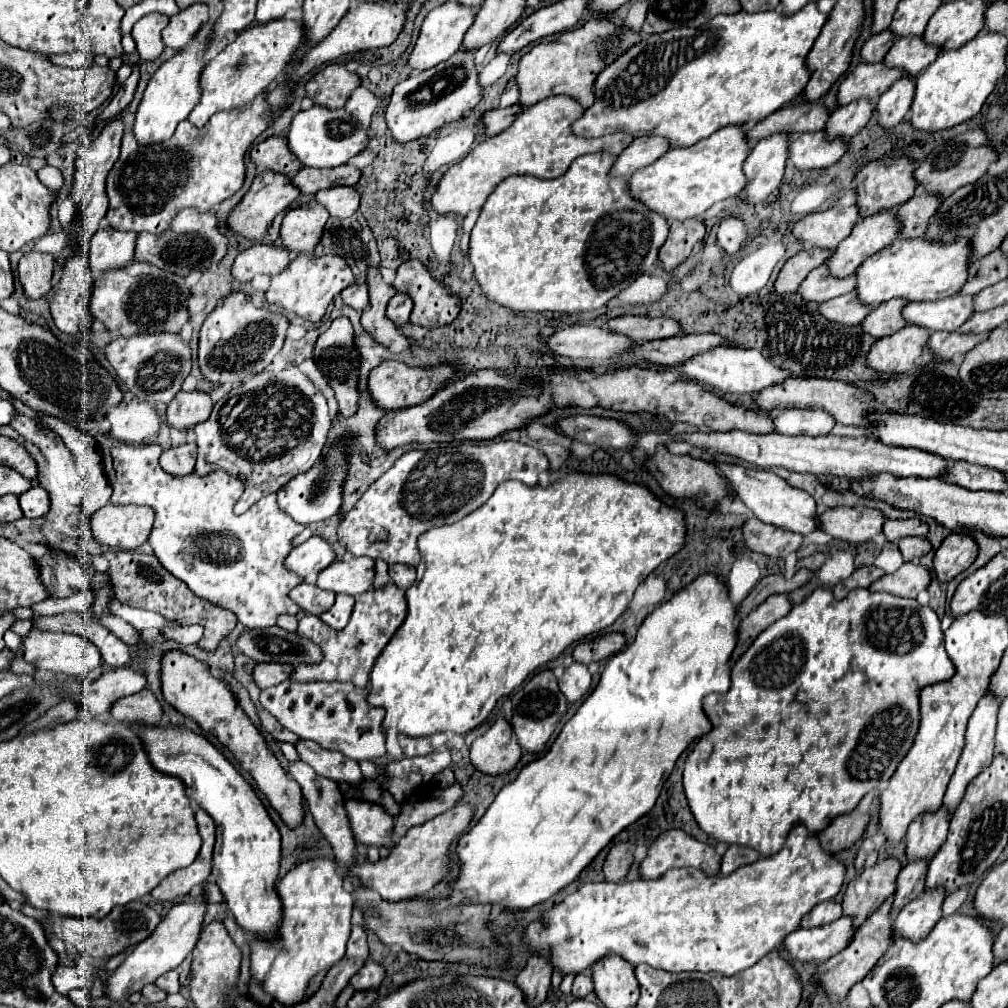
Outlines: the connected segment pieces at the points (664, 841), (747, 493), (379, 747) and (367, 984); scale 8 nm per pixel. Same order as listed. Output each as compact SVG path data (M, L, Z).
M666 830L650 846L638 872L642 880L660 878L670 868L700 868L706 874L720 872L720 856L710 844L698 842L684 830Z
M720 464L718 468L722 468L722 474L728 478L730 488L756 514L758 520L772 524L776 528L782 528L782 530L798 532L802 536L808 536L810 532L820 530L816 502L808 492L792 488L790 484L786 484L780 476L776 476L770 470L752 470L752 468L730 466L730 464Z
M284 680L276 686L264 688L260 692L260 704L264 710L268 710L284 728L292 730L298 738L314 740L330 750L340 750L344 756L362 762L362 760L372 760L378 758L386 752L384 748L384 734L380 730L382 722L382 710L366 706L366 688L350 686L348 682L294 682L294 680Z
M372 960L362 966L362 970L350 980L350 986L360 992L360 990L376 990L384 980L384 968Z

